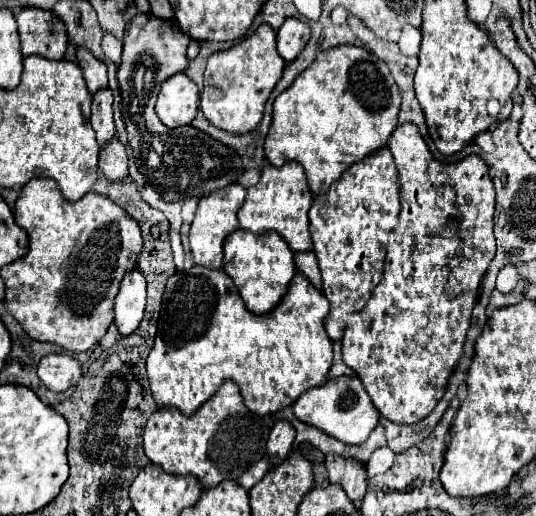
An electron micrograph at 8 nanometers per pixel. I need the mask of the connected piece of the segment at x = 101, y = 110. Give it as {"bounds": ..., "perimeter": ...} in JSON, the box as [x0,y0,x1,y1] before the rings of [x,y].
{"bounds":[91,88,115,144],"perimeter":[[[105,88],[103,92],[97,92],[93,96],[91,106],[91,126],[97,132],[97,142],[103,144],[115,136],[115,124],[113,124],[113,96],[111,90]]]}

